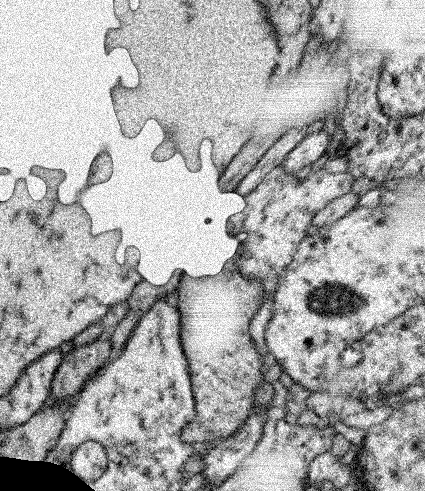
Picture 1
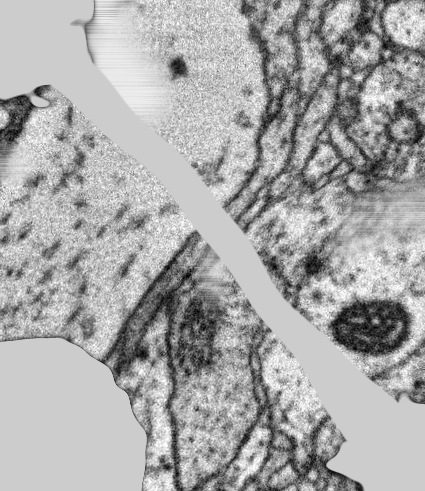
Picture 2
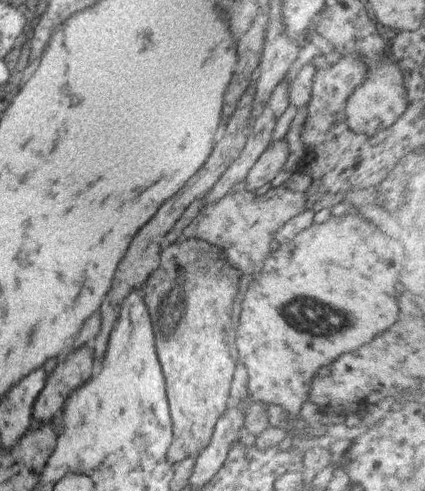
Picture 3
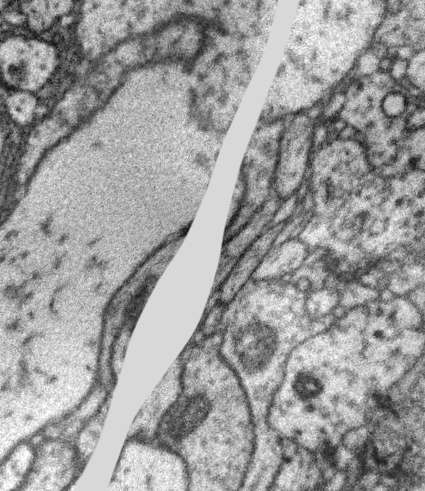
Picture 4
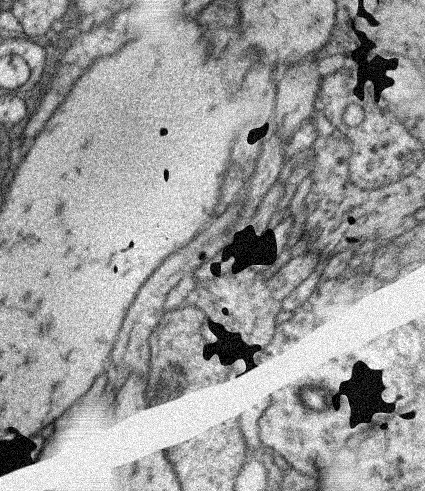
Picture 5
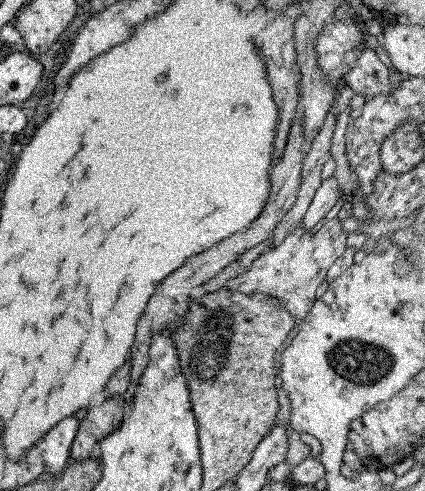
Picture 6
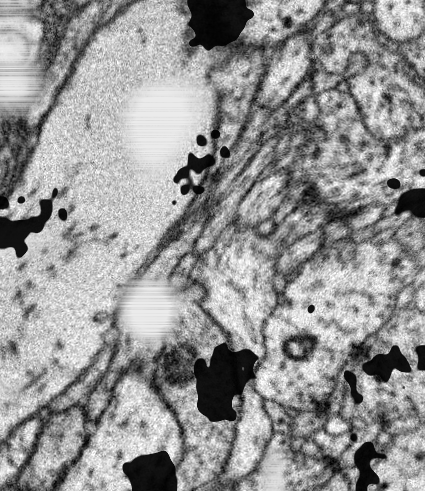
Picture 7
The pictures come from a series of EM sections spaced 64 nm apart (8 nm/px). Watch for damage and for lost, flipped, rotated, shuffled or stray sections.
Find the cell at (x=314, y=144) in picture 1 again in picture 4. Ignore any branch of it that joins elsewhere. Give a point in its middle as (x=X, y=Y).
(x=290, y=255)

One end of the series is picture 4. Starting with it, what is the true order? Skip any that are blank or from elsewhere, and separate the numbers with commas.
4, 7, 5, 1, 3, 6, 2

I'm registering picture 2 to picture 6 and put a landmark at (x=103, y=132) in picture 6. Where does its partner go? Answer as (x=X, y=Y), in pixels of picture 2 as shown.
(x=88, y=128)

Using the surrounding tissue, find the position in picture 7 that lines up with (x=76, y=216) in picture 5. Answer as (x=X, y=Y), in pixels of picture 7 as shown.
(x=85, y=192)

